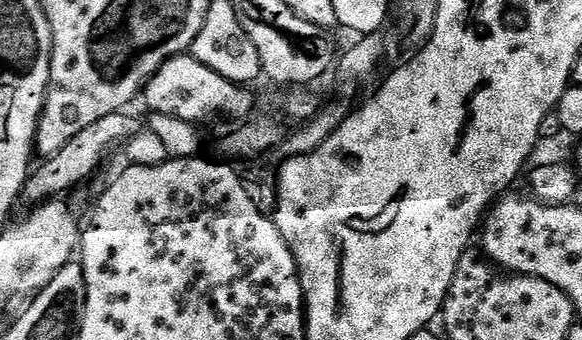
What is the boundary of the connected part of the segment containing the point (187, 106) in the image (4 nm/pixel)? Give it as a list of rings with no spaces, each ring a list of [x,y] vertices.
[[[183,55],[168,59],[156,71],[156,75],[150,77],[144,90],[144,98],[146,97],[146,109],[151,113],[201,123],[200,121],[214,116],[249,118],[254,107],[254,97],[250,91],[249,88],[224,79],[224,75],[216,75],[212,67],[204,67],[204,63],[200,63],[196,58]]]

